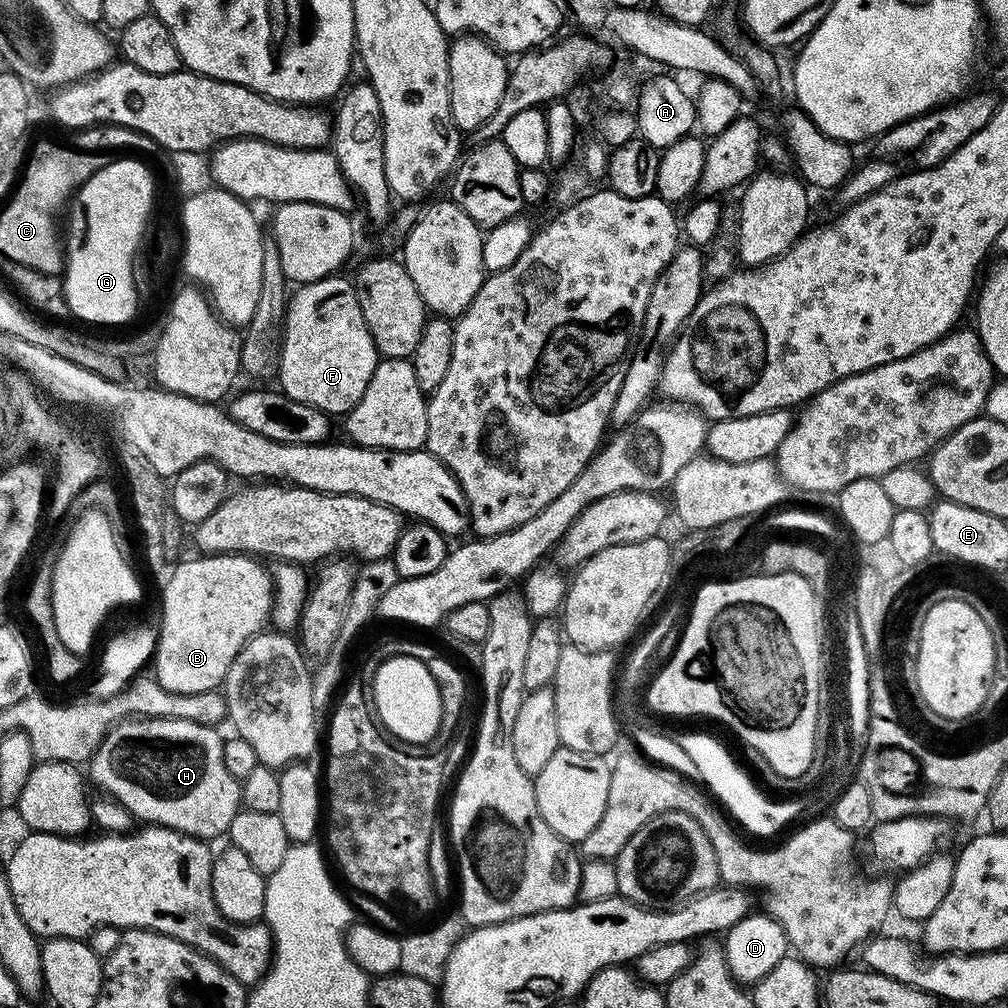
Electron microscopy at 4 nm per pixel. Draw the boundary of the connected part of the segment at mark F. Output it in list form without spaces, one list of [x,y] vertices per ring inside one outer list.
[[[333,274],[322,278],[318,282],[310,282],[309,284],[301,284],[299,287],[287,297],[287,312],[282,319],[282,329],[284,328],[284,338],[282,334],[282,343],[279,345],[279,365],[278,365],[278,384],[279,391],[288,395],[295,402],[306,403],[318,410],[325,412],[332,418],[343,417],[354,406],[358,406],[358,398],[362,398],[362,394],[366,394],[366,386],[370,386],[370,378],[374,378],[374,370],[380,363],[382,357],[376,351],[376,343],[370,334],[370,330],[366,326],[366,318],[362,318],[362,306],[358,306],[358,294],[356,293],[356,285],[351,279],[348,280],[344,274]]]

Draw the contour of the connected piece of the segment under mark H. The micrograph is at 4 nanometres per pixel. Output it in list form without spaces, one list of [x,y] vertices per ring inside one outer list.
[[[128,718],[123,722],[118,722],[106,734],[106,738],[98,746],[98,750],[92,756],[90,763],[87,765],[86,772],[92,780],[101,788],[105,797],[117,800],[132,817],[137,821],[143,822],[148,826],[159,826],[161,828],[169,828],[175,832],[181,832],[187,836],[197,836],[199,840],[212,842],[215,836],[223,837],[227,833],[230,822],[234,822],[234,818],[242,811],[240,802],[240,781],[235,780],[230,774],[230,770],[226,770],[226,762],[222,762],[222,746],[225,737],[219,736],[219,731],[210,726],[202,726],[198,722],[190,722],[189,720],[166,720],[163,718]]]

